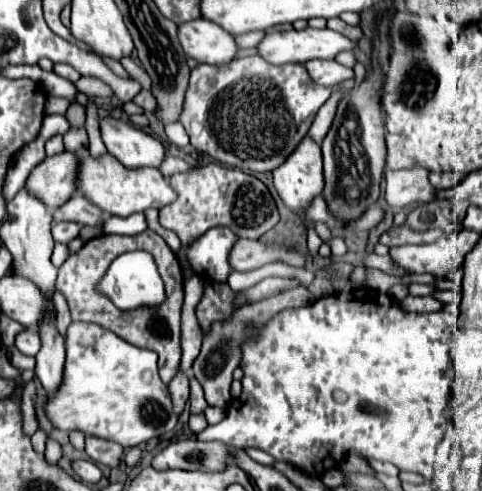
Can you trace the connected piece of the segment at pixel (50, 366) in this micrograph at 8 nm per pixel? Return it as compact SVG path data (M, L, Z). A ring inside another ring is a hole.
M44 321L36 329L42 337L42 349L36 355L36 377L40 379L42 387L48 395L56 395L60 389L60 383L64 383L64 339L56 331L56 325L52 321Z

